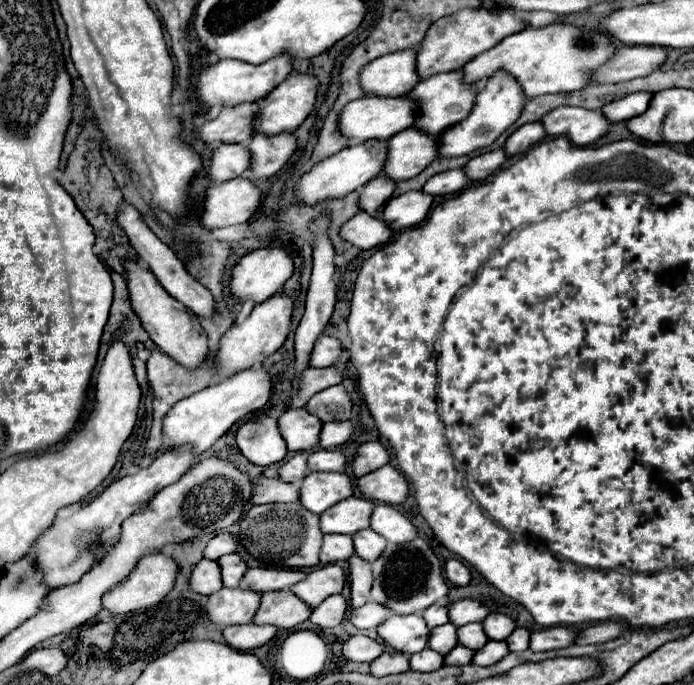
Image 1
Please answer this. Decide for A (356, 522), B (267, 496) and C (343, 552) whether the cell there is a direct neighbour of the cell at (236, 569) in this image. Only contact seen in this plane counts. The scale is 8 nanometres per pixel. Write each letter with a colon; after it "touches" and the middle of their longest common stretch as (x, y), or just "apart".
A: apart
B: apart
C: apart

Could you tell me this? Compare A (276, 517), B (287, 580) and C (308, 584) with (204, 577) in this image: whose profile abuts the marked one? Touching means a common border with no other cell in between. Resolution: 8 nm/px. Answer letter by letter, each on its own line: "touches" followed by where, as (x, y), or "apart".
A: apart
B: apart
C: apart

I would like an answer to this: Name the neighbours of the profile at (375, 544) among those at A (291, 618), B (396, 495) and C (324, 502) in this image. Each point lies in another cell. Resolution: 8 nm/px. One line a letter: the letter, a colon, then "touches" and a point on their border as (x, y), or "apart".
A: apart
B: apart
C: apart

